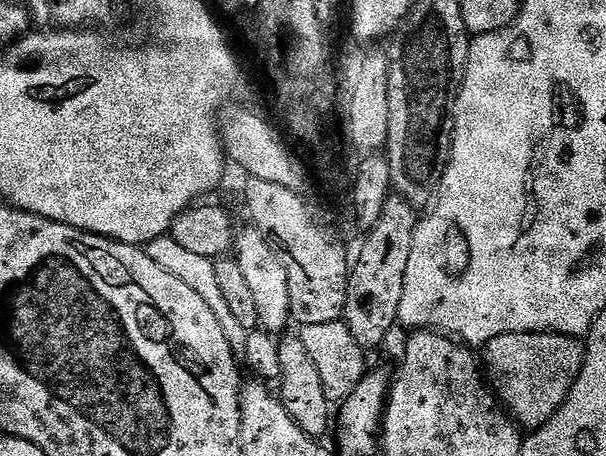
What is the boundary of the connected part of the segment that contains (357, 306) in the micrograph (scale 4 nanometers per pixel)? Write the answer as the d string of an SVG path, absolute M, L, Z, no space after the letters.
M391 194L380 214L380 222L365 237L362 249L358 252L358 261L353 261L350 278L346 281L346 311L344 319L348 330L352 330L352 338L360 342L360 346L367 350L378 348L390 336L390 331L398 324L400 298L404 294L404 274L408 274L408 258L412 255L414 230L420 223L419 213L404 197Z

